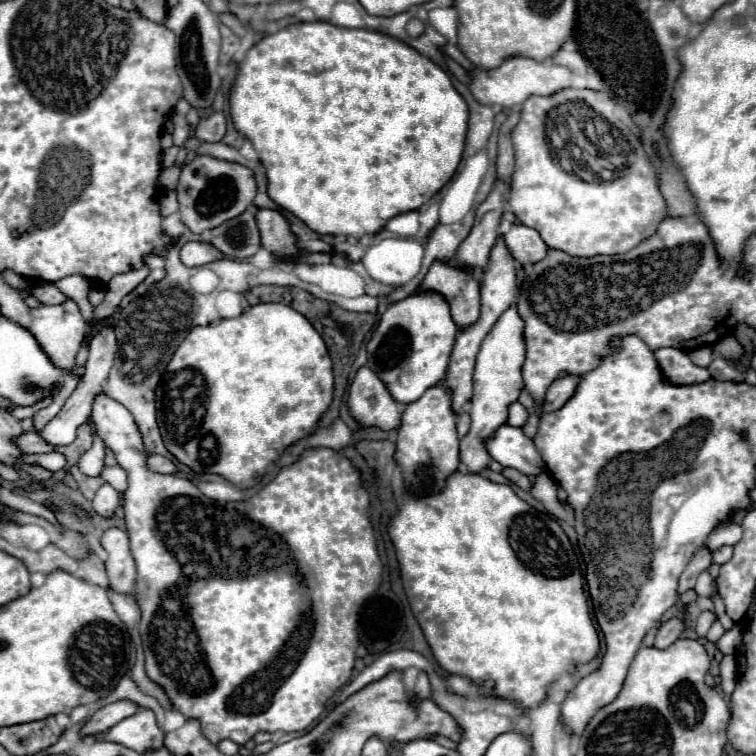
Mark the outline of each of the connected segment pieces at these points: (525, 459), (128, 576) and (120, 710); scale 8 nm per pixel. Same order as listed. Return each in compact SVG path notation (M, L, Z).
M501 425L489 439L485 439L485 449L501 467L513 467L533 477L547 473L545 461L533 441L517 427Z
M107 529L101 535L101 545L107 551L109 585L117 593L131 593L135 587L135 563L129 551L129 535L123 529Z
M117 701L117 703L105 705L81 727L81 735L105 733L111 727L115 727L119 721L123 721L125 717L131 717L137 711L139 711L139 707L135 703L131 703L131 701Z

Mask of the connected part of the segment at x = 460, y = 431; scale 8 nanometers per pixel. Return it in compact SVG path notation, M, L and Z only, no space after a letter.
M463 409L461 413L457 413L457 437L459 439L463 439L469 433L469 425L471 425L471 417L467 409Z

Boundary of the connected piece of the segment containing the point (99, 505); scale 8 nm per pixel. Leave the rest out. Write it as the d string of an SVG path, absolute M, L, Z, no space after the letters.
M101 485L95 499L93 499L93 511L101 517L113 517L115 509L121 503L121 495L111 485Z

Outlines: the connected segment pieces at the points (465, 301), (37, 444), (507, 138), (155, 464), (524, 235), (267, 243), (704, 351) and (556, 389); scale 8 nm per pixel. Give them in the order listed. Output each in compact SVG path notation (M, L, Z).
M435 261L417 289L417 293L425 291L435 291L445 297L459 329L467 329L479 319L479 283L471 273L457 269L455 265Z
M23 431L17 439L13 439L13 443L17 443L17 447L23 453L49 453L53 451L53 447L49 443L45 443L37 431Z
M509 113L507 121L499 129L499 153L497 153L497 179L509 181L513 173L513 145L511 131L519 123L519 113Z
M151 455L149 461L147 461L147 465L149 465L149 469L153 469L157 473L175 473L177 471L175 463L171 459L163 457L163 455Z
M513 223L511 229L503 235L507 249L513 253L513 257L521 263L521 265L533 265L537 261L541 261L549 247L545 247L545 241L541 239L539 231L525 227L521 223Z
M259 209L257 227L261 231L261 243L267 251L283 255L287 259L293 253L299 253L299 249L295 247L295 235L289 231L289 223L279 211Z
M699 347L699 349L691 351L689 355L691 355L691 361L693 361L695 365L699 365L699 367L707 367L707 365L711 363L711 359L713 359L711 347Z
M567 375L563 379L557 379L549 391L547 391L547 397L545 397L545 405L543 405L543 413L549 413L549 411L557 411L561 409L575 393L579 385L579 377L577 375Z

